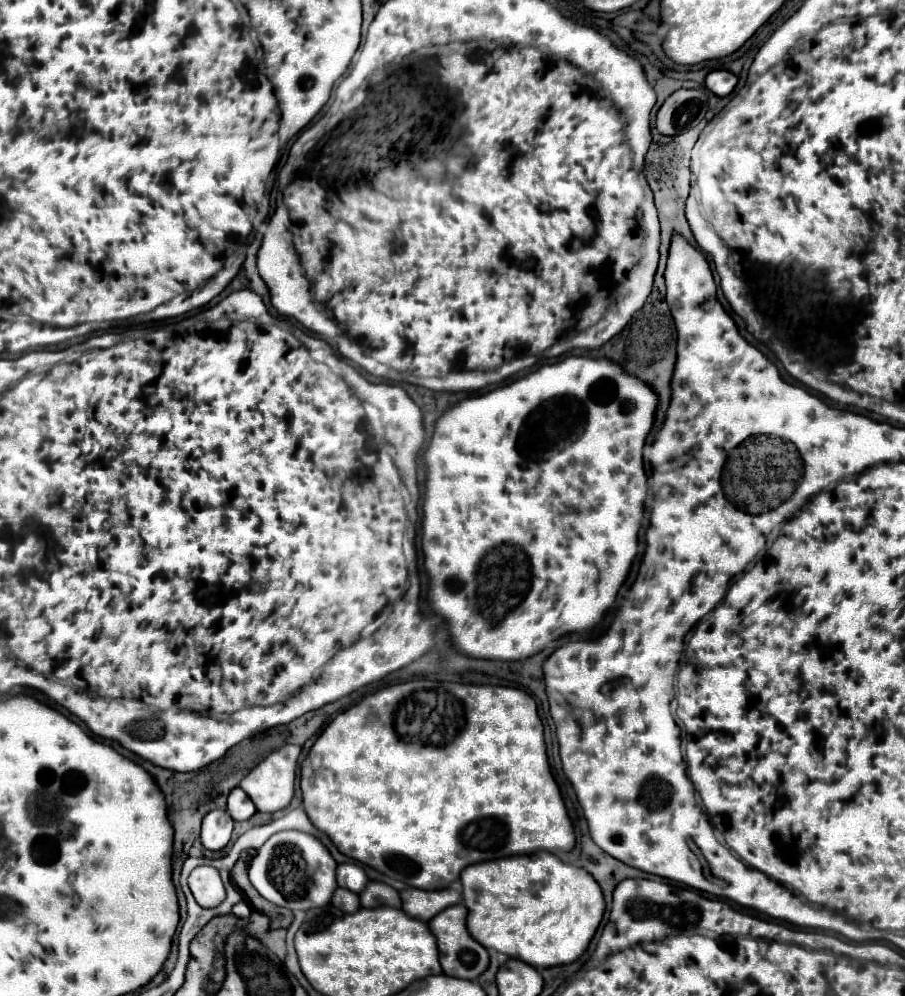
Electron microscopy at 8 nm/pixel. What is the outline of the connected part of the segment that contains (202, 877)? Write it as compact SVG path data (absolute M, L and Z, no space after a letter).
M197 866L189 874L189 888L203 908L215 908L225 900L225 888L219 878L217 868L213 866Z

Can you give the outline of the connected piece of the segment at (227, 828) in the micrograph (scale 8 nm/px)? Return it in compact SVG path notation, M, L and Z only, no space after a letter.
M213 810L203 818L201 826L201 844L207 850L223 850L227 842L231 840L233 832L233 818L227 814L227 810Z

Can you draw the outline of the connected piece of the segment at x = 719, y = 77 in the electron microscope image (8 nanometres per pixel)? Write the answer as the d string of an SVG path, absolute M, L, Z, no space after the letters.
M713 70L705 78L705 86L719 98L729 96L737 86L737 76L727 70Z

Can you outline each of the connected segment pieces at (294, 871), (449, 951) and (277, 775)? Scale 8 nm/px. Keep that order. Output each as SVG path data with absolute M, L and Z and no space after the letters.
M283 830L273 834L249 864L249 880L255 890L269 902L289 910L309 910L325 906L331 900L335 882L337 862L329 850L311 834L299 830Z
M455 904L449 906L447 910L439 912L429 922L429 929L437 938L437 946L439 946L439 954L441 954L441 968L447 976L453 978L465 978L465 980L475 980L477 976L481 976L487 966L489 966L489 952L475 942L467 928L465 928L465 916L467 916L467 908L463 904Z
M287 744L271 752L243 778L241 788L247 792L257 812L273 814L291 802L299 752L299 746Z

